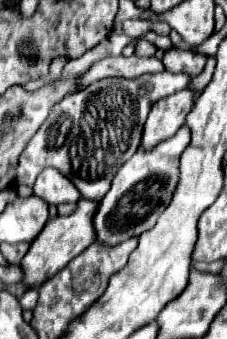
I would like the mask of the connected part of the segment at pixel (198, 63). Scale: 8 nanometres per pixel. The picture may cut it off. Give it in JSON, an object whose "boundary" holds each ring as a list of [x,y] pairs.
{"boundary":[[[167,50],[163,56],[163,66],[167,72],[183,72],[195,78],[203,70],[205,60],[205,56],[195,54],[191,50]]]}

